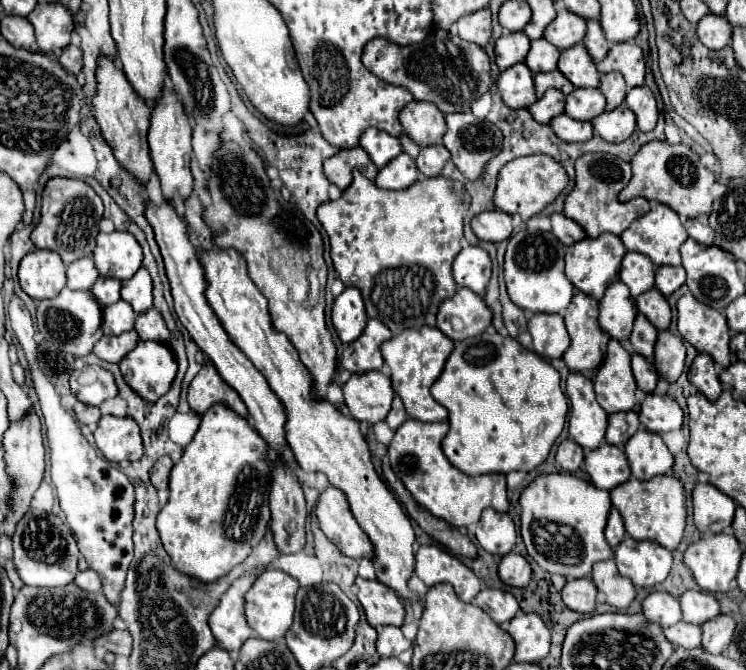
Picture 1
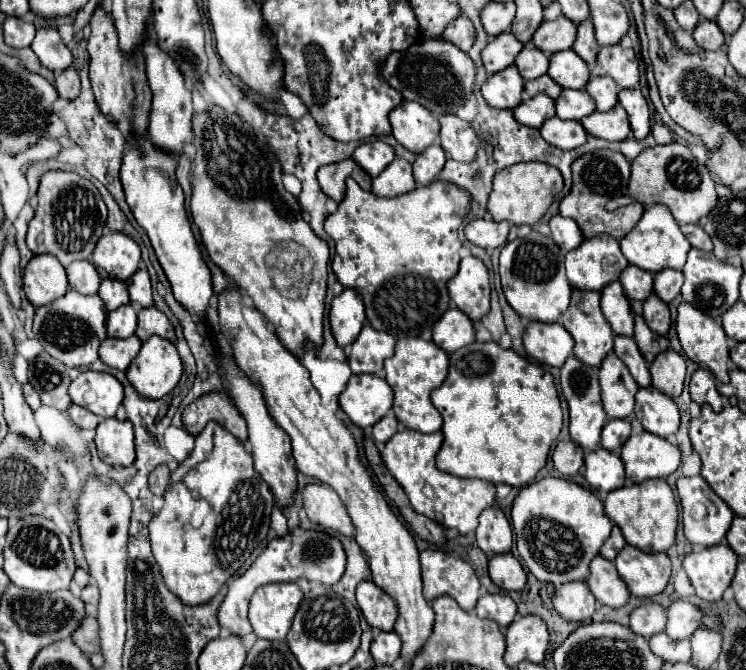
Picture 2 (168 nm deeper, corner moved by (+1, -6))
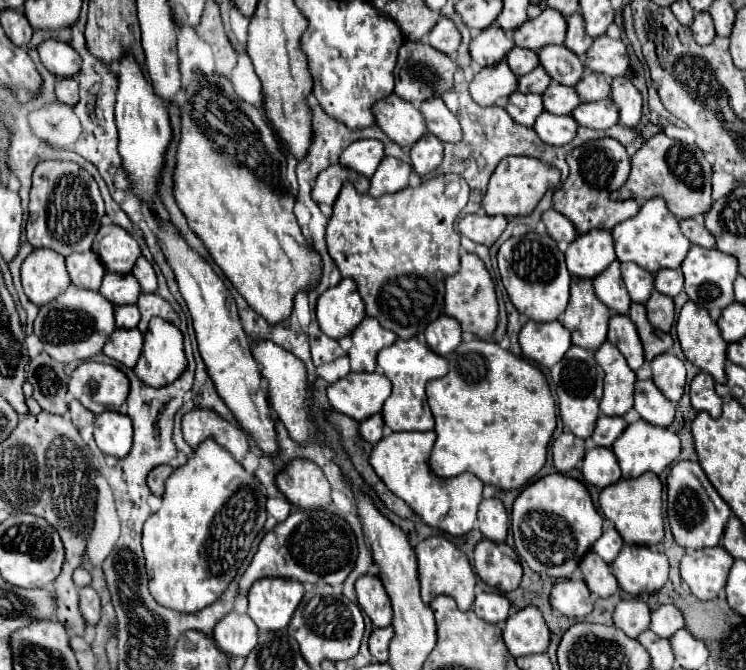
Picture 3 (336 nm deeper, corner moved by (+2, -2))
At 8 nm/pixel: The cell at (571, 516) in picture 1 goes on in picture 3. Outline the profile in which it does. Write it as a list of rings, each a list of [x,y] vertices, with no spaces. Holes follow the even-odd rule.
[[[561,472],[547,474],[527,484],[513,502],[511,530],[515,548],[527,566],[537,574],[551,578],[571,578],[581,558],[601,536],[601,528],[603,518],[593,506],[585,484]]]

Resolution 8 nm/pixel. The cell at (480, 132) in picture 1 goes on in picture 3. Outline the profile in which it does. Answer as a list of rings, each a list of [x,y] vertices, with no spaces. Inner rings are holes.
[[[429,98],[421,104],[419,112],[425,118],[425,126],[431,134],[435,134],[443,142],[457,142],[461,140],[461,126],[457,124],[457,118],[441,98]]]

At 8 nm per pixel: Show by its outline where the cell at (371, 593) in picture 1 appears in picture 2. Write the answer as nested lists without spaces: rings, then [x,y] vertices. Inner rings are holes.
[[[364,580],[358,584],[356,600],[366,622],[372,628],[394,630],[394,624],[398,620],[396,602],[382,588],[378,588],[372,580]]]

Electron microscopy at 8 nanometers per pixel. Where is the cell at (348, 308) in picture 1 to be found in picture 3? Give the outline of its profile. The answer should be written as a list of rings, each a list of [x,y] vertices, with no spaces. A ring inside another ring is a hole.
[[[343,278],[337,286],[327,288],[317,300],[317,322],[329,338],[343,338],[365,318],[365,304],[351,278]]]

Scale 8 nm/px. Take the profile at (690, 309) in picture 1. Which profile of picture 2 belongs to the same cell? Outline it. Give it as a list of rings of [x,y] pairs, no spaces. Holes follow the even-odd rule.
[[[682,302],[682,304],[678,306],[676,332],[678,332],[680,344],[682,344],[682,348],[684,348],[684,352],[686,352],[686,356],[688,356],[690,360],[694,360],[696,364],[702,364],[702,366],[710,368],[712,374],[714,374],[720,382],[724,382],[724,384],[730,382],[728,366],[728,362],[730,362],[730,349],[728,336],[726,336],[724,328],[722,328],[716,320],[712,320],[710,316],[698,312],[694,306]]]

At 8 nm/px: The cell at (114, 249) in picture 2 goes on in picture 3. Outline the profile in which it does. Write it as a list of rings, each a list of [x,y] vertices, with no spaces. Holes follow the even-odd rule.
[[[115,224],[99,228],[93,242],[93,252],[99,254],[107,272],[117,272],[117,274],[129,274],[135,260],[141,256],[135,238],[127,234],[127,230]]]

